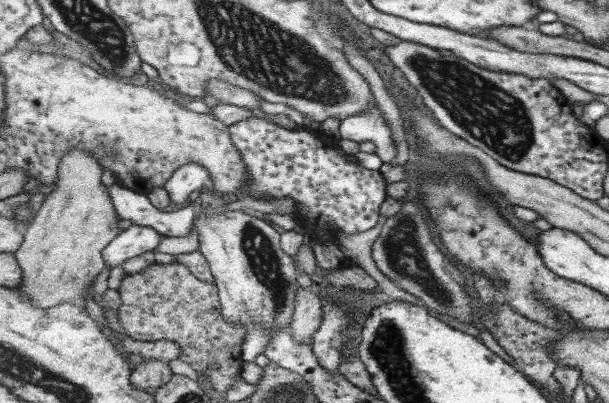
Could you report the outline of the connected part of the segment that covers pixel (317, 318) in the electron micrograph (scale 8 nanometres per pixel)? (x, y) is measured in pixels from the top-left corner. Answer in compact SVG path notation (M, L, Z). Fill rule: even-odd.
M298 290L298 297L292 322L295 340L299 342L314 342L315 333L323 324L323 304L321 298L312 295L311 291Z

